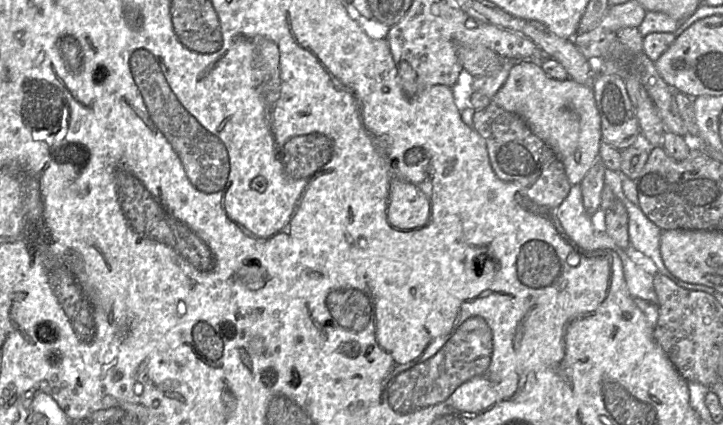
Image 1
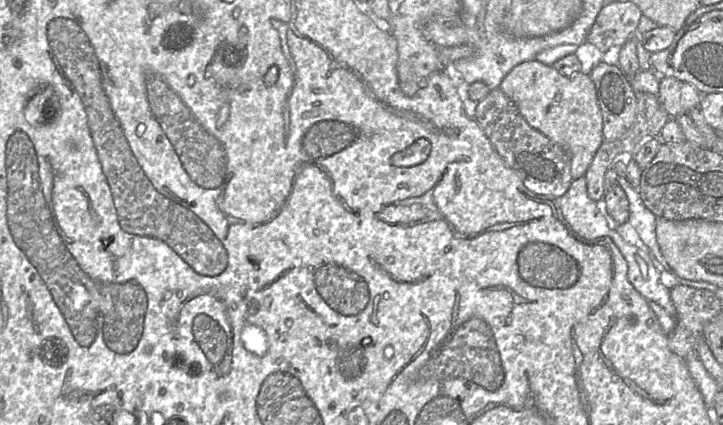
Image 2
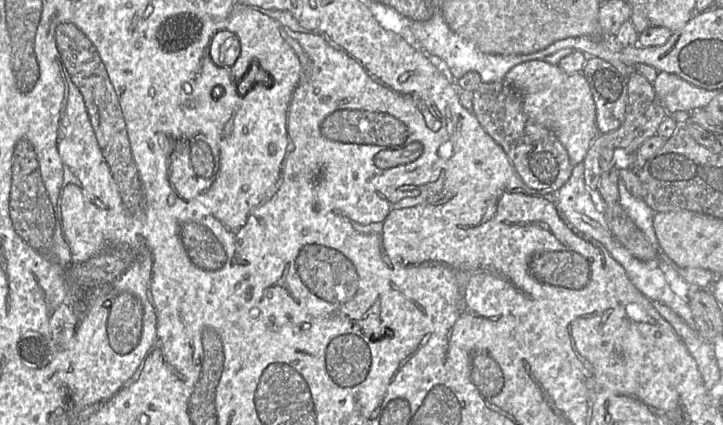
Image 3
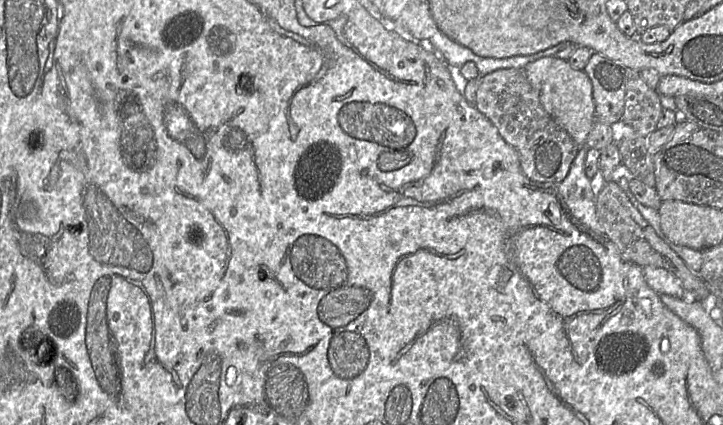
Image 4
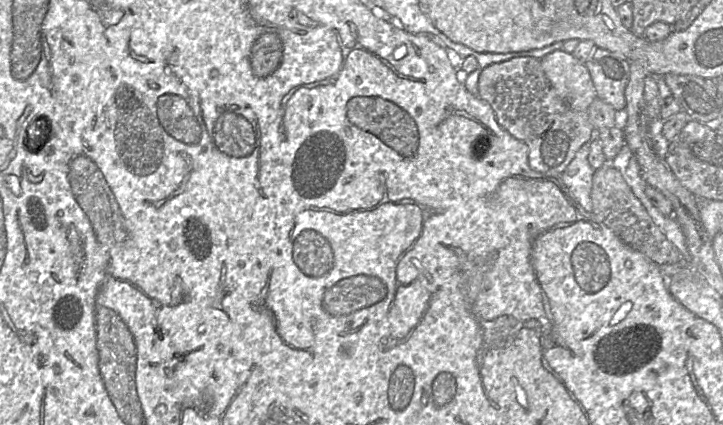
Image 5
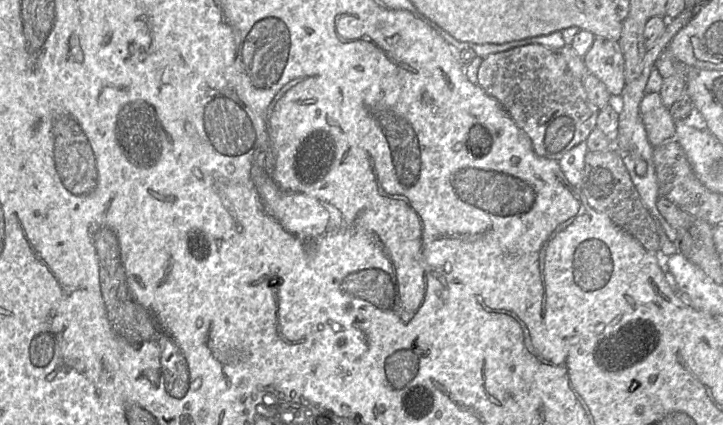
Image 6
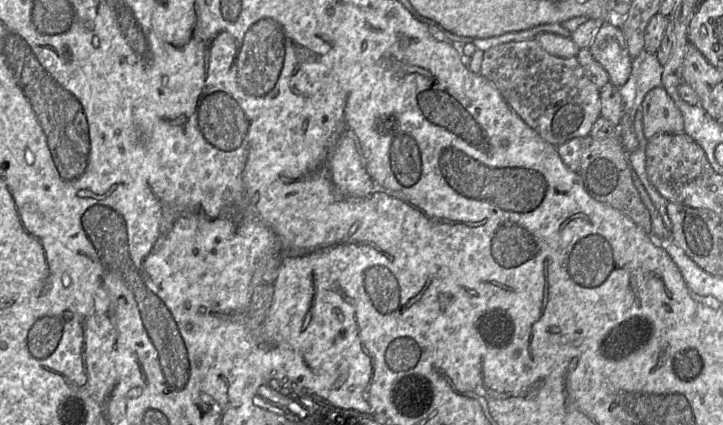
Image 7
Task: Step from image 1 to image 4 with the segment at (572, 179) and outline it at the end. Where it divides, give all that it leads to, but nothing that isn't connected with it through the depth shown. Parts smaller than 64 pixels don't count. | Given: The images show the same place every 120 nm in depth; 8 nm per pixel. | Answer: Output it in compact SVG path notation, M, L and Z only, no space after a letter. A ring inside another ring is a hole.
M543 57L524 67L527 80L537 92L544 110L580 146L585 146L595 122L592 83L584 70L573 69L567 60Z

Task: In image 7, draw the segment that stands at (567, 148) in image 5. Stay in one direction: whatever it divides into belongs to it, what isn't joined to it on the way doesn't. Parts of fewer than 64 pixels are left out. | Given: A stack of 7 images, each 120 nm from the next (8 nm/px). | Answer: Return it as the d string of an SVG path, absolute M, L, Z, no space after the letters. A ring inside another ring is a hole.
M535 40L509 42L488 49L480 74L498 89L529 127L555 147L589 135L600 116L600 90L588 78L577 57L553 56Z

